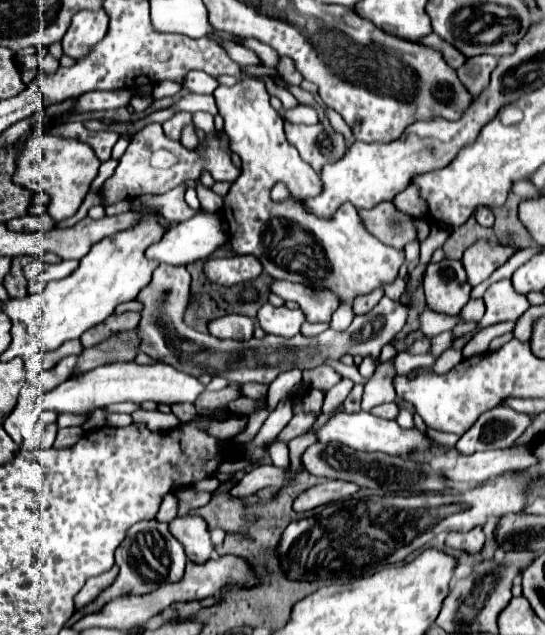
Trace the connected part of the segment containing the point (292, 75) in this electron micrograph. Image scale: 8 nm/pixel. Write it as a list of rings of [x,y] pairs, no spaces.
[[[282,57],[282,59],[280,59],[280,63],[278,63],[278,73],[280,73],[280,77],[282,77],[286,83],[290,83],[290,85],[300,85],[302,79],[304,79],[304,77],[300,75],[300,71],[296,71],[292,59],[288,59],[288,57]]]

